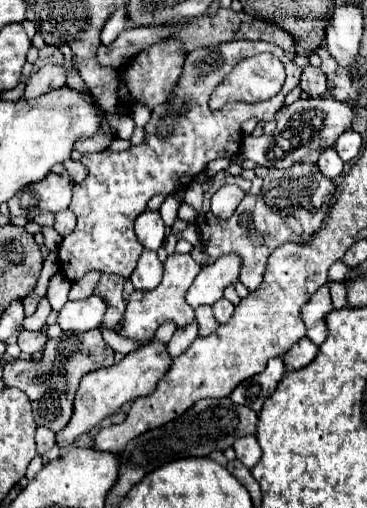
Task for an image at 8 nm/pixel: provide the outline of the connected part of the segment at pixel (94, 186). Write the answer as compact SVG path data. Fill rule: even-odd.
M237 40L189 52L181 80L177 82L171 98L165 104L153 108L151 120L145 126L145 140L139 146L131 146L123 152L105 150L97 154L83 154L81 162L87 166L89 174L85 182L73 186L73 200L69 210L77 216L77 226L59 244L61 272L71 282L81 280L91 270L129 278L135 270L137 258L143 252L133 232L133 222L147 208L147 202L157 194L173 194L175 190L185 188L197 174L207 168L211 160L239 154L241 124L249 118L259 118L263 122L275 120L277 110L283 108L287 92L299 84L299 74L301 68L293 64L279 46L269 42ZM259 52L271 52L283 62L287 80L281 92L265 102L233 102L219 110L211 110L207 104L211 90L233 70L237 62Z

